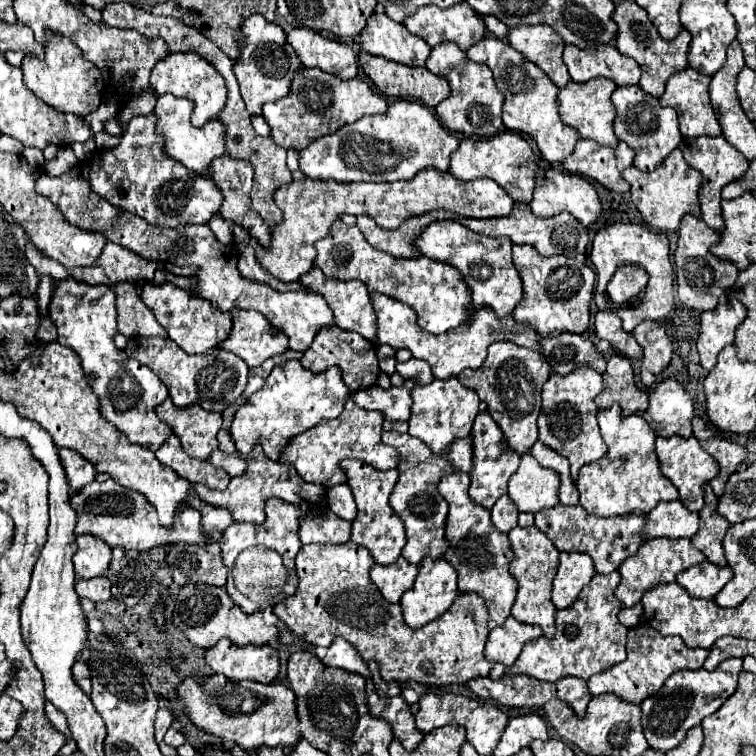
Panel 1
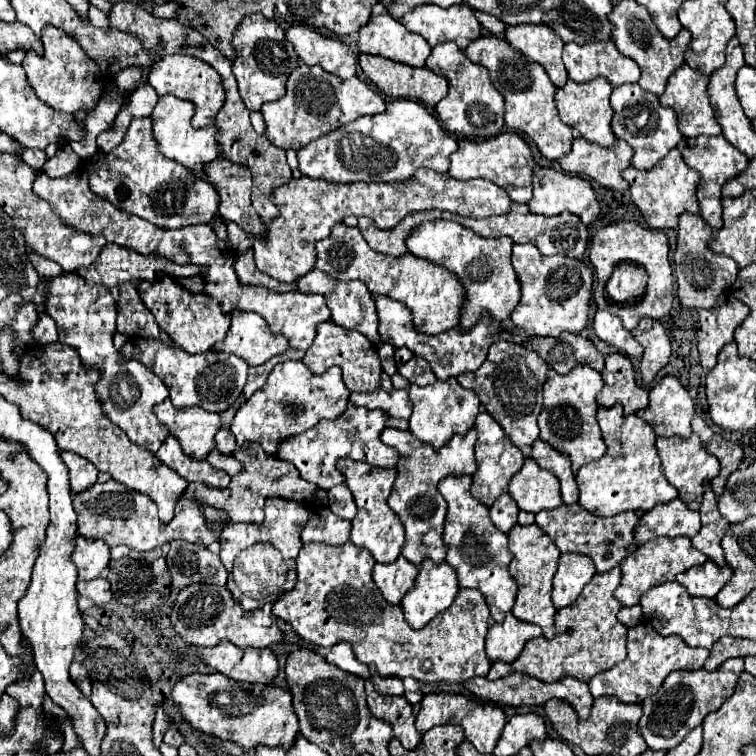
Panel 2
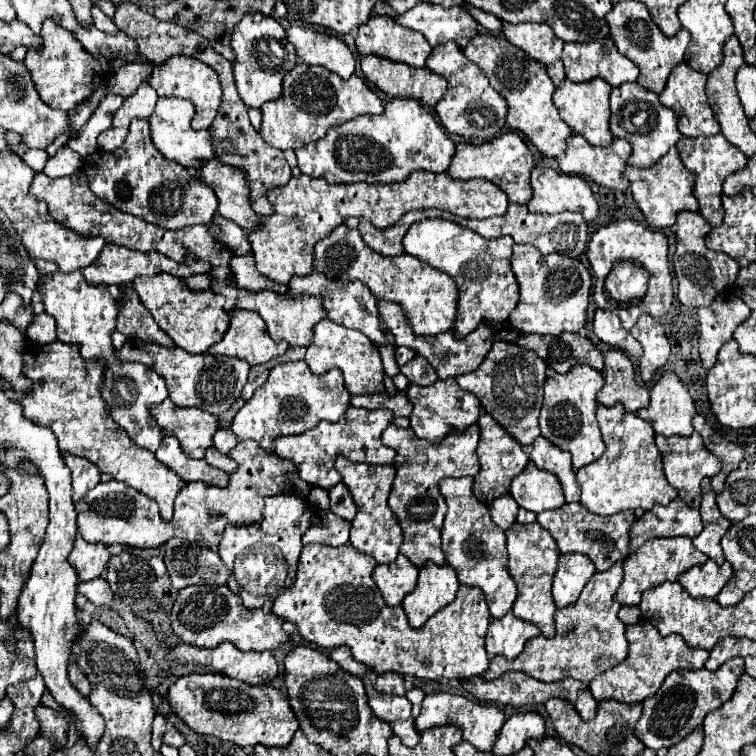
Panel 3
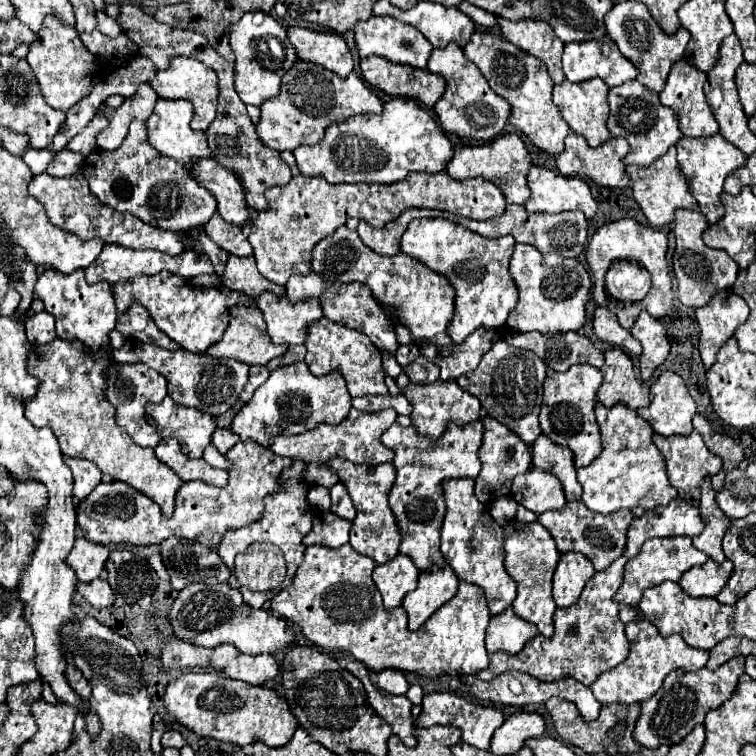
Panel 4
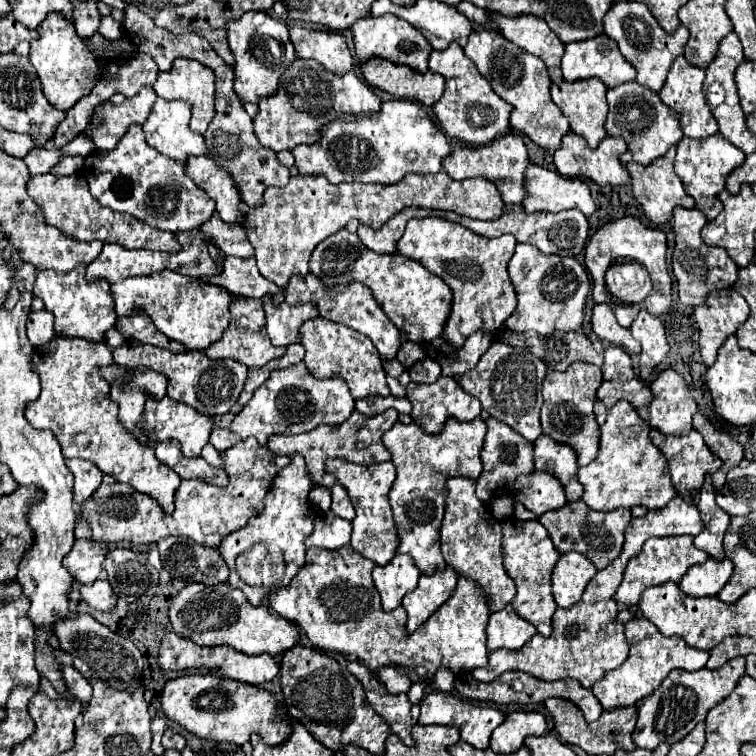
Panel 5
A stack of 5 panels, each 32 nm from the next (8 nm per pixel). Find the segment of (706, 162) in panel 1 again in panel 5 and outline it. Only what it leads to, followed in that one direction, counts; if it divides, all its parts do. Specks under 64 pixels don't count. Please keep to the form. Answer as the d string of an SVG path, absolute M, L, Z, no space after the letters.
M720 134L696 140L696 138L682 138L678 144L678 154L676 154L676 172L682 178L686 192L696 200L696 208L700 212L706 214L708 220L714 220L720 212L720 200L718 194L724 190L724 182L726 176L738 168L744 162L744 152L740 152L740 148L736 148L734 144L730 144L728 140L724 140Z

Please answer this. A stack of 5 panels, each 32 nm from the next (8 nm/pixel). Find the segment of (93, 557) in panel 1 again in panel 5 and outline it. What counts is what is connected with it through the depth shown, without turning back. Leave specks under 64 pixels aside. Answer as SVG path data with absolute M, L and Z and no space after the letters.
M76 540L70 554L64 558L64 566L74 574L76 582L92 584L100 578L106 554L108 548L102 544L92 544L92 540Z

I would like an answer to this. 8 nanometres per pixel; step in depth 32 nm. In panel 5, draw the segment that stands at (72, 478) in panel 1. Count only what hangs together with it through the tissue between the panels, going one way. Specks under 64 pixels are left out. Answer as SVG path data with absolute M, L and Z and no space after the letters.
M68 458L66 466L74 474L74 502L80 506L102 482L102 472L88 460L82 458Z

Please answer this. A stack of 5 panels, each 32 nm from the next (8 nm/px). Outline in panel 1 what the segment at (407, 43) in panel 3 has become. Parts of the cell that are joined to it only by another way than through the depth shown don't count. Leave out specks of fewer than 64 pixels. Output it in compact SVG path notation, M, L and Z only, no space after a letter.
M372 14L368 18L368 26L360 34L360 44L366 52L406 66L424 66L432 52L420 36L410 34L404 24L390 20L386 14Z

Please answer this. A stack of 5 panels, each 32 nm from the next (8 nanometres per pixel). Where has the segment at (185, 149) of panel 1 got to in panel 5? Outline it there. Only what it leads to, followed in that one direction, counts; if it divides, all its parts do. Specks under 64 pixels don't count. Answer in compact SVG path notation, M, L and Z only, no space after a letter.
M158 98L154 104L154 110L150 112L148 120L144 122L144 132L146 132L146 142L156 148L160 154L174 158L178 162L186 162L188 156L202 156L208 154L206 142L202 134L196 134L190 130L190 116L192 116L192 104L186 100L164 100Z

